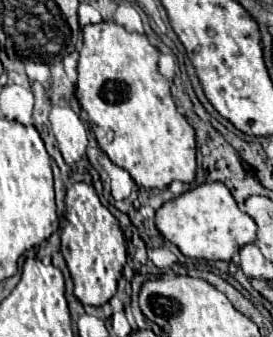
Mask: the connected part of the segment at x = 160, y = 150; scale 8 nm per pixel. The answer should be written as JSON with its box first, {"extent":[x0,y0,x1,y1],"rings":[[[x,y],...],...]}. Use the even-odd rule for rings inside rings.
{"extent":[77,22,195,190],"rings":[[[115,22],[89,24],[83,28],[83,48],[79,52],[79,82],[77,100],[89,116],[89,126],[101,150],[111,158],[113,164],[127,170],[137,186],[145,190],[165,190],[171,182],[193,182],[195,180],[195,130],[183,114],[179,114],[169,80],[157,70],[159,50],[149,44],[147,36],[131,34]]]}

